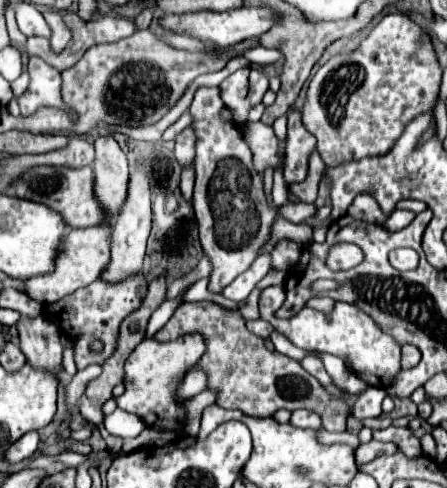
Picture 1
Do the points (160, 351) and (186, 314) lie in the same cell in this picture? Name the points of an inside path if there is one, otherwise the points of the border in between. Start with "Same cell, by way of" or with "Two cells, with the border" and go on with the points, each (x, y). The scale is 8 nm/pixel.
Two cells, with the border (154, 337), (158, 342), (167, 342), (190, 334), (202, 335), (206, 351), (197, 361), (194, 370)

